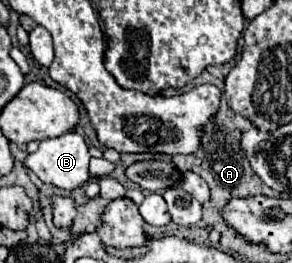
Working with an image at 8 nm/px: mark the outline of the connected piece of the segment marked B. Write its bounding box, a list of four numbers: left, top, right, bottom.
[26,131,92,191]

